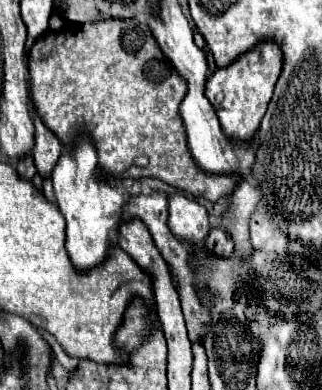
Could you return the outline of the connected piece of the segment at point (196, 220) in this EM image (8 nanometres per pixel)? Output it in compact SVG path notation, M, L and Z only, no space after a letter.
M182 193L170 195L168 225L172 233L186 243L204 243L204 237L210 231L206 209Z

